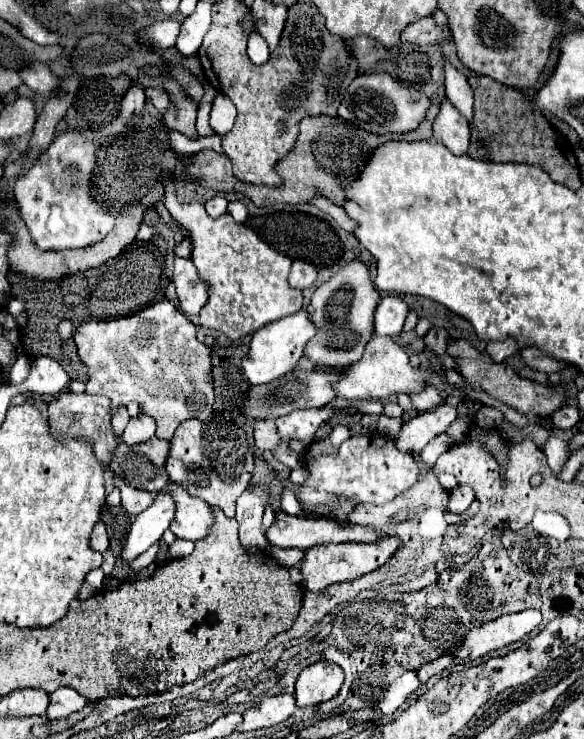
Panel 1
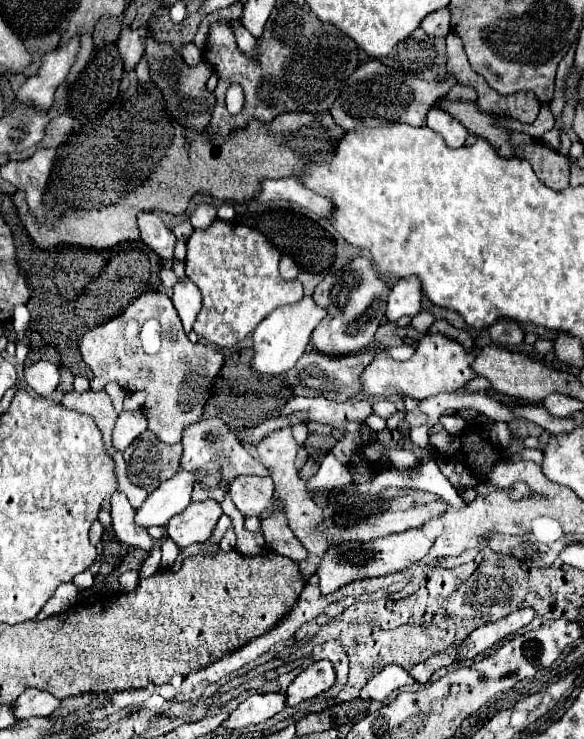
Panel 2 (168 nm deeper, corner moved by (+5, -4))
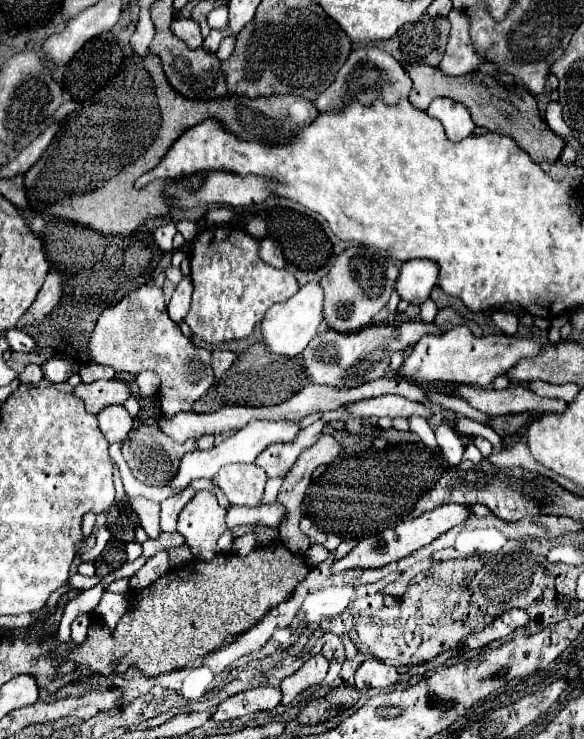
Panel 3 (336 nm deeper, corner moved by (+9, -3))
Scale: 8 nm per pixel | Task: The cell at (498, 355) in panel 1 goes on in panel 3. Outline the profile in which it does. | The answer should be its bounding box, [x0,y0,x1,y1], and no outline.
[493,309,519,335]

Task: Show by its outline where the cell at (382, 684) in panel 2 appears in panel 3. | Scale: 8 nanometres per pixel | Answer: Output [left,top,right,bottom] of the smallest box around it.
[355,659,405,689]

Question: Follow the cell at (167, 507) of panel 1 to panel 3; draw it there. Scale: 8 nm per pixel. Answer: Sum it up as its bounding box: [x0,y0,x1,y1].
[169,419,301,489]

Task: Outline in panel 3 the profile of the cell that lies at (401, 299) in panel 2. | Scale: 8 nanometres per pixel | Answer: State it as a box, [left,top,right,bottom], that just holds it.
[397,259,439,305]

